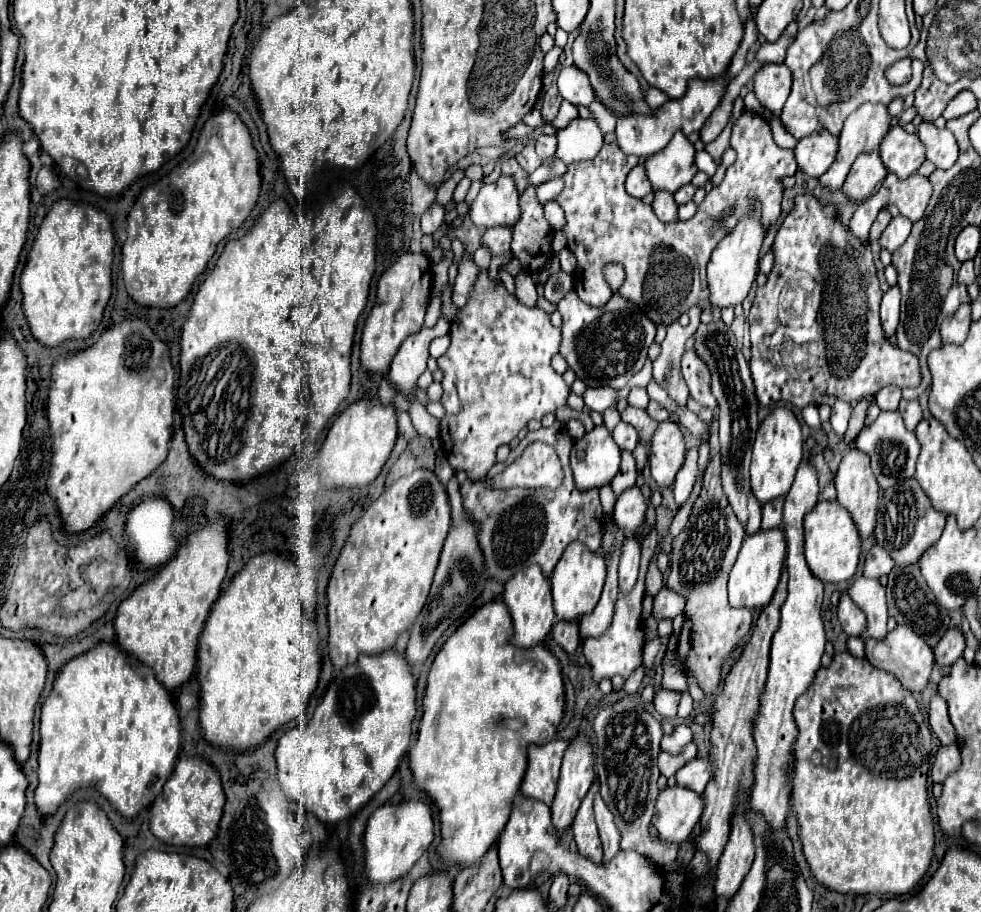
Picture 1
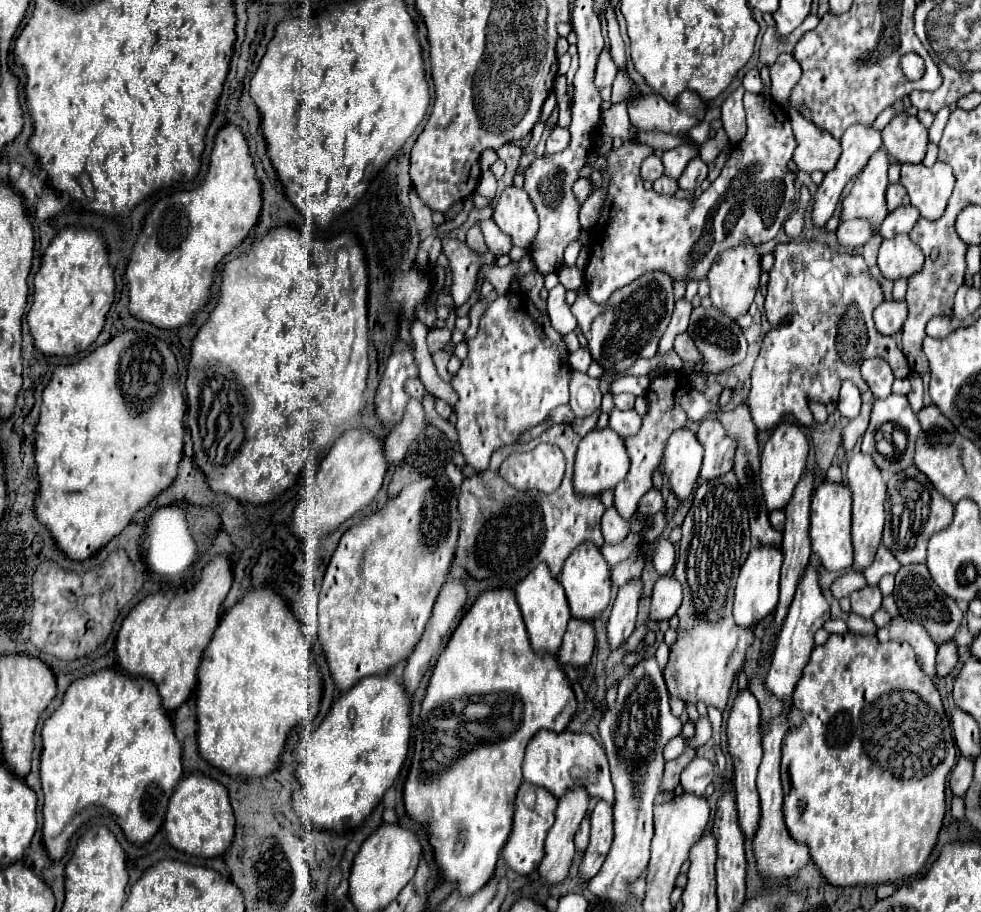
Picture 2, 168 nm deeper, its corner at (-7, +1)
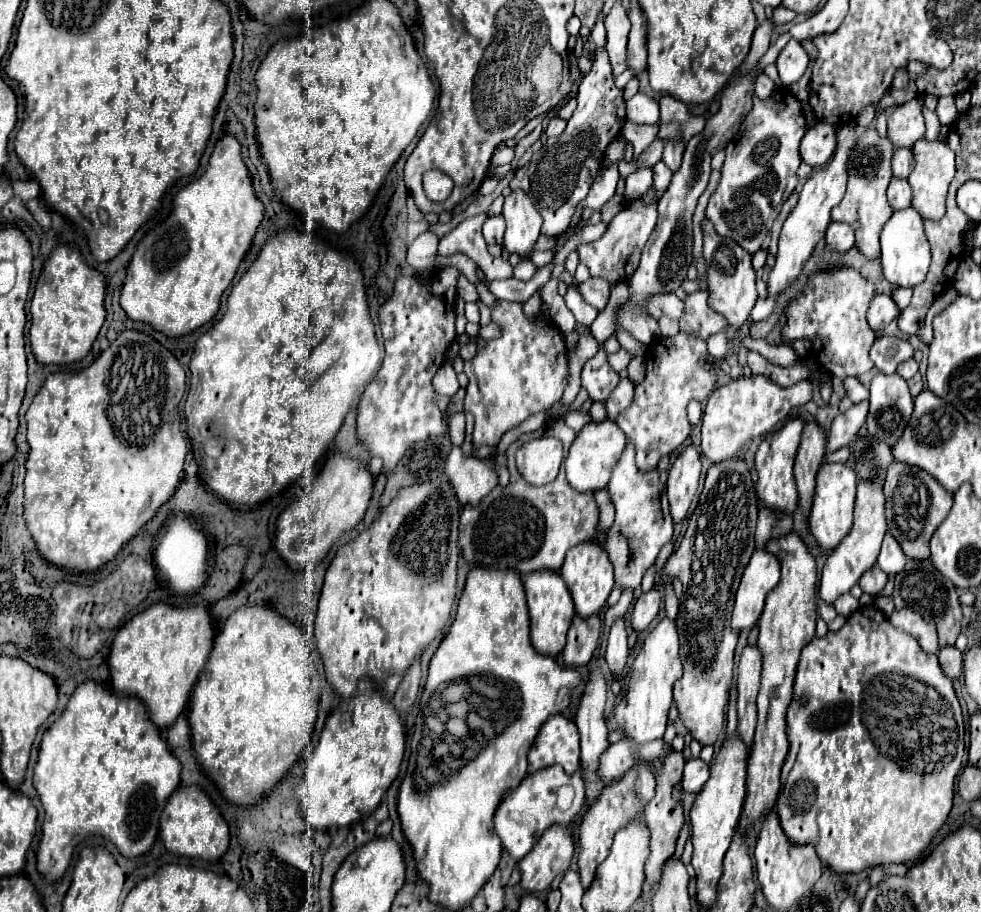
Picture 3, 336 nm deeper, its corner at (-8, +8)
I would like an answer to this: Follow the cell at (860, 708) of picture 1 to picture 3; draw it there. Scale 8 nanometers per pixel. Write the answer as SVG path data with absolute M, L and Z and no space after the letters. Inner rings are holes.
M863 606L855 610L841 630L827 632L823 638L813 638L801 652L801 660L797 666L795 678L795 694L793 704L787 710L787 736L789 736L789 754L781 772L781 790L777 798L777 814L787 838L795 844L813 842L819 858L837 874L861 872L873 866L887 864L903 864L915 860L931 842L935 832L947 820L953 806L953 786L959 774L963 754L965 754L965 724L959 700L953 692L951 680L943 674L939 660L935 654L925 654L917 640L909 634L893 628L883 612L877 612L873 606ZM807 696L807 706L797 706L797 698Z

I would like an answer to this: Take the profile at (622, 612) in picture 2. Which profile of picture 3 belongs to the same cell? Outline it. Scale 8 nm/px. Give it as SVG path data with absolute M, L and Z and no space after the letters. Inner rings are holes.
M623 616L615 618L611 628L609 628L609 636L607 636L607 650L605 650L605 660L609 670L617 676L623 672L625 662L629 656L629 648L627 648L627 630L625 630L625 620Z

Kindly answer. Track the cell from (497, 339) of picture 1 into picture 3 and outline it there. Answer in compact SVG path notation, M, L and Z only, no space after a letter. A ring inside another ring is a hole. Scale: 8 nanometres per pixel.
M497 302L491 306L491 322L499 324L501 336L495 340L487 340L483 348L477 350L475 358L465 364L465 374L469 376L467 396L463 400L463 412L471 412L475 426L473 426L473 446L495 446L501 436L513 428L517 428L521 422L525 422L529 416L549 410L555 406L567 384L569 384L569 366L567 366L567 346L565 338L559 332L559 328L551 322L549 316L527 316L523 312L523 306L517 302Z

